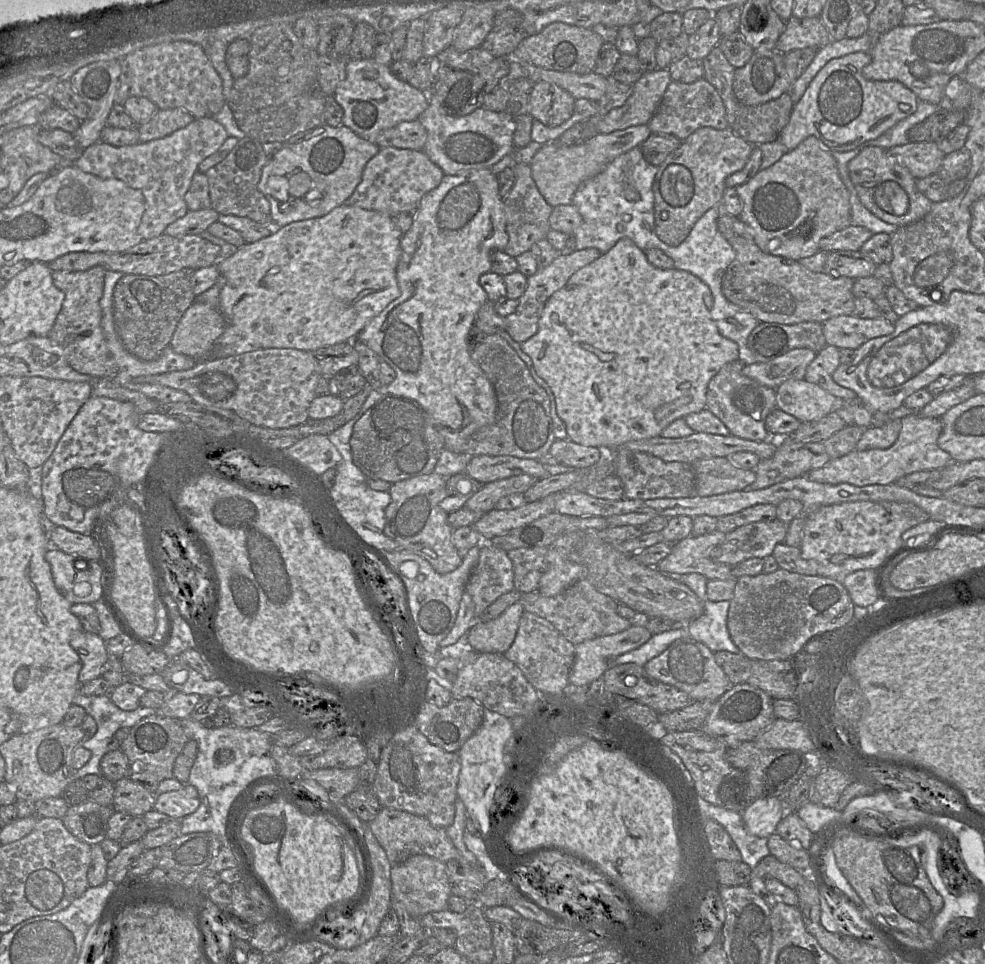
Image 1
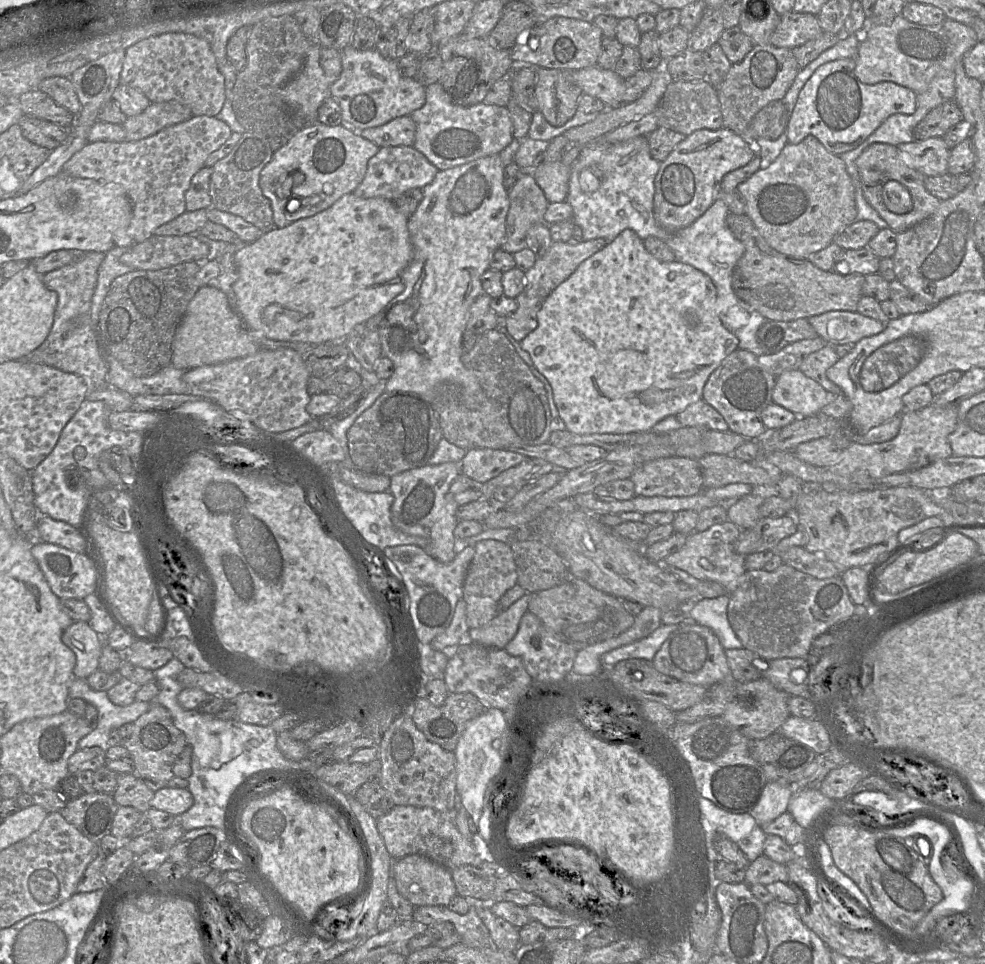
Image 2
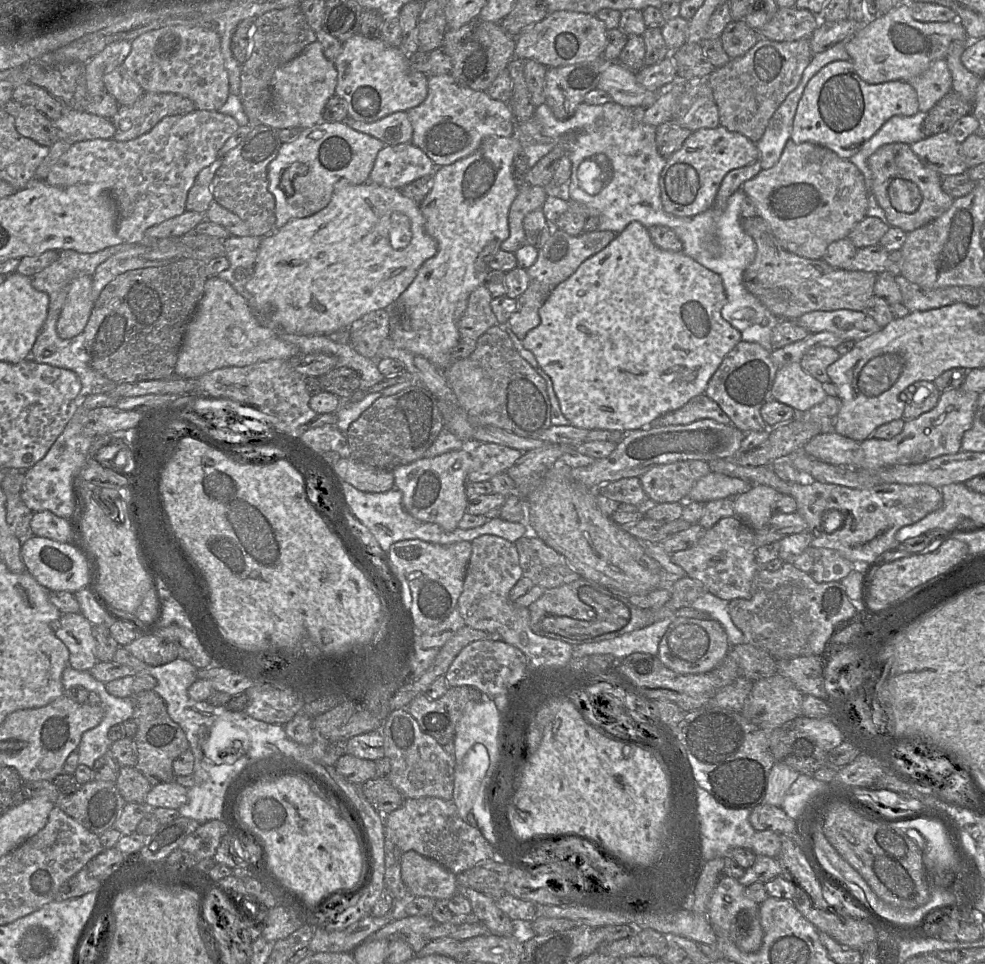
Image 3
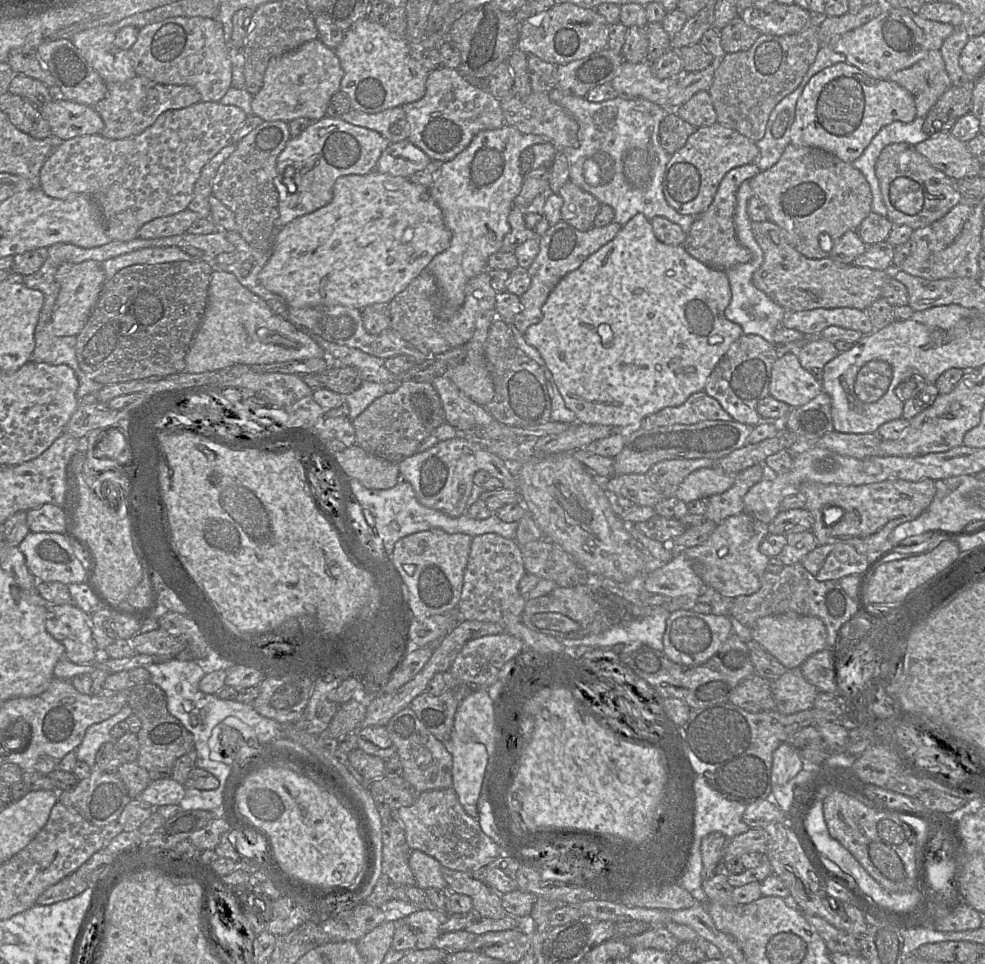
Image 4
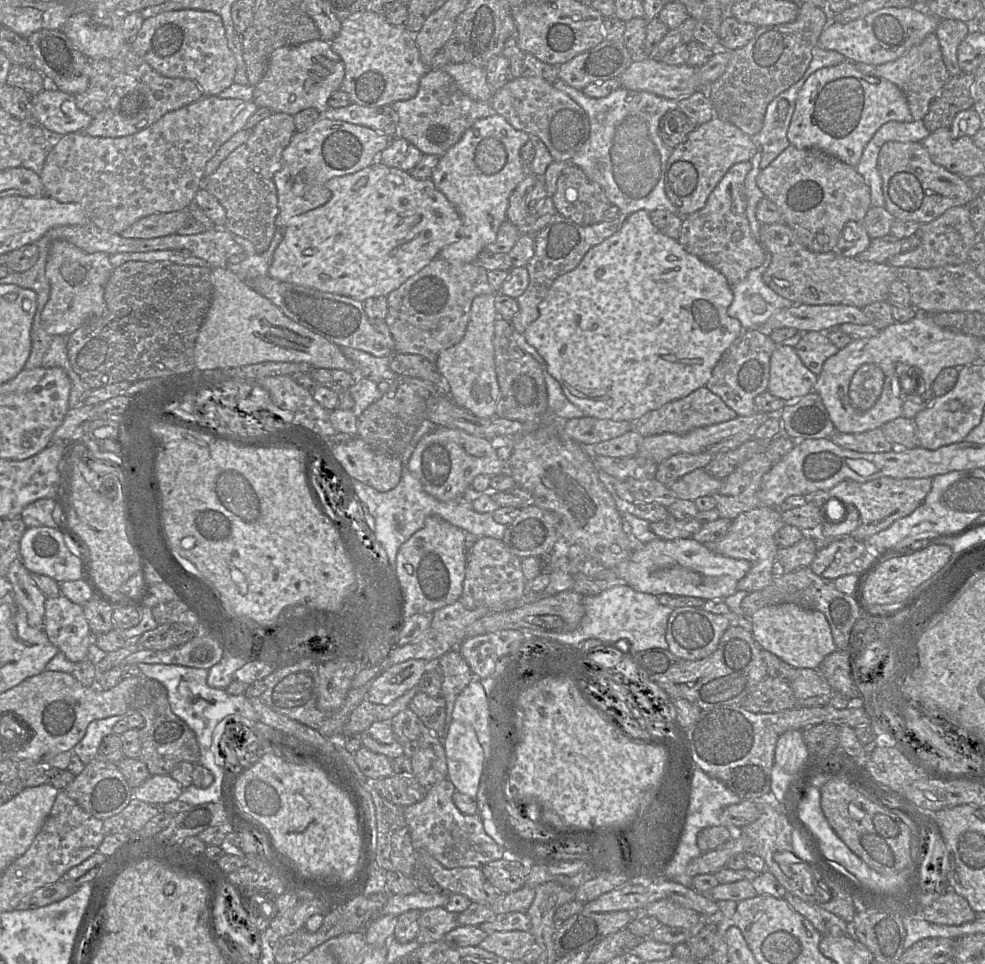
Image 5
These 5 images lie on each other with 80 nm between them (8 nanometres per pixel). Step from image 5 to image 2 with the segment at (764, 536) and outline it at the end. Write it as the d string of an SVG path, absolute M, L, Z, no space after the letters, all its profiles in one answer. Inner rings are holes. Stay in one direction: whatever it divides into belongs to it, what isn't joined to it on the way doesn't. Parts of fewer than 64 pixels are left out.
M730 521L713 525L703 532L694 531L682 549L665 558L664 563L683 570L700 581L717 582L730 596L736 591L741 583L741 577L746 573L744 566L746 557L734 550L734 544L741 532L742 530Z

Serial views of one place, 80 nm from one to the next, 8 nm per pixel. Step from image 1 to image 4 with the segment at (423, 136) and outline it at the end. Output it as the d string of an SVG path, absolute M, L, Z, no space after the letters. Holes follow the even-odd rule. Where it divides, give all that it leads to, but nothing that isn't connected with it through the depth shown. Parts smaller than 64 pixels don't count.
M402 107L387 109L375 114L350 110L340 119L354 126L376 131L390 143L408 140L409 138L409 124Z

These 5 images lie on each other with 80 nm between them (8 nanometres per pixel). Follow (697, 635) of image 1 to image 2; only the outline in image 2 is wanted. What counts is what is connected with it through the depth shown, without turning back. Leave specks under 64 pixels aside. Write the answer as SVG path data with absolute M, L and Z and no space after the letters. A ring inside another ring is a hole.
M723 595L713 599L702 599L694 604L690 604L690 606L681 608L686 608L689 618L695 623L710 628L717 635L725 650L740 649L743 647L742 643L731 628L727 616L729 601L730 596Z

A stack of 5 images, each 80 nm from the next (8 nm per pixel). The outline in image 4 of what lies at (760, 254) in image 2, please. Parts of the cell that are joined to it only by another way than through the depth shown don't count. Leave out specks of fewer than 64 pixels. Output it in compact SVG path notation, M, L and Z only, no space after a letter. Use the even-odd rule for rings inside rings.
M752 222L754 237L763 251L763 262L752 276L753 285L787 312L816 308L867 309L881 297L884 282L892 271L842 264L831 257L812 259L798 252L774 222Z

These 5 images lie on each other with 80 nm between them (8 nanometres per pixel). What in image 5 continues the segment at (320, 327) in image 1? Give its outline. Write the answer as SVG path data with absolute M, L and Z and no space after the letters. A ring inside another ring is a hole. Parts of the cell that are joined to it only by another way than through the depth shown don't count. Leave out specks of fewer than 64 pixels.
M376 160L368 167L355 173L330 179L327 183L327 188L332 193L332 196L327 203L292 217L287 226L283 229L283 238L274 251L268 269L268 275L270 277L282 282L348 296L360 302L364 302L370 297L387 297L389 293L400 287L407 279L426 267L439 255L443 248L457 241L460 236L462 227L460 215L446 196L436 188L431 178L416 179L409 172L398 168L388 167L379 160Z

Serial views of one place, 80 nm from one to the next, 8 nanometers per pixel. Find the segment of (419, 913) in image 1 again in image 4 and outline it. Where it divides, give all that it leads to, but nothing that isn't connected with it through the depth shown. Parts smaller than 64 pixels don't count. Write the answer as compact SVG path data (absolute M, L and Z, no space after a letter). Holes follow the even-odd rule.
M411 850L409 866L416 879L416 885L420 889L447 889L447 883L441 871L441 863L430 855L420 850Z

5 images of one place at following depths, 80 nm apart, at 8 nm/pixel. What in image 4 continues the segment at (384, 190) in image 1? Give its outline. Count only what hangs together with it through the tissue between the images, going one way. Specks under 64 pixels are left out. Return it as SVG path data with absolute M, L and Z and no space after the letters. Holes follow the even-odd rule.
M409 140L390 145L382 152L374 170L392 176L409 178L431 162L431 158Z

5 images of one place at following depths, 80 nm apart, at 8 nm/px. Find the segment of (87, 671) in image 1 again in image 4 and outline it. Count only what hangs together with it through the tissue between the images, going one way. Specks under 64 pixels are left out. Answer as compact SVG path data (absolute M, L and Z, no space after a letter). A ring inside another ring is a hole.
M49 605L47 631L65 648L67 659L76 664L94 664L96 645L90 614L77 605Z

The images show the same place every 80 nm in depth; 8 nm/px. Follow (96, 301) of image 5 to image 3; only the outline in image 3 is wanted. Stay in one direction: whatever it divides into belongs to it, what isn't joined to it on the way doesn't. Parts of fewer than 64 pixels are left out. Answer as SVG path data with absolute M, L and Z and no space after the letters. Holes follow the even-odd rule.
M92 276L75 278L69 287L68 296L57 320L57 333L63 339L82 333L93 309Z

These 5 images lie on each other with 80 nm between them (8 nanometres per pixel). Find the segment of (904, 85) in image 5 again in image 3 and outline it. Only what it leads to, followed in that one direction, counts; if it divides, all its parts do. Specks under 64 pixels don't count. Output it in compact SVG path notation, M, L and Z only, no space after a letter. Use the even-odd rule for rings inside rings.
M945 59L937 60L908 83L915 89L918 109L923 113L928 113L952 90L952 76Z

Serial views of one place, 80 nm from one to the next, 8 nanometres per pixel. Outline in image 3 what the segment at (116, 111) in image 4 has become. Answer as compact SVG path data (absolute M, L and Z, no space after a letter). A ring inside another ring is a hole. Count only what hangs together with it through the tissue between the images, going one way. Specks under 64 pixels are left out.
M143 93L133 105L119 106L117 113L110 119L115 127L113 140L125 142L136 139L152 130L163 118L185 115L194 110L194 103L181 95L174 93Z

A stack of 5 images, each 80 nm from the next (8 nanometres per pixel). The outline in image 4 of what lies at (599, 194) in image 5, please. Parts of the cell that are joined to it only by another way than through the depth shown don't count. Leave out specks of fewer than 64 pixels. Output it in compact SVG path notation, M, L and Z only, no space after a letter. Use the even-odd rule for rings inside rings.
M571 180L561 187L558 194L563 198L561 220L579 231L591 229L602 205L600 201Z

